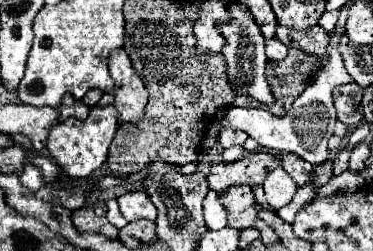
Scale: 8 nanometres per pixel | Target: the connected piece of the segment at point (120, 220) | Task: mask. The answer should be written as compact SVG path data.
M110 199L108 203L108 213L106 213L106 217L108 217L108 221L114 225L114 227L118 227L118 229L122 229L128 221L120 215L120 209L118 209L118 203L116 203L116 199Z

